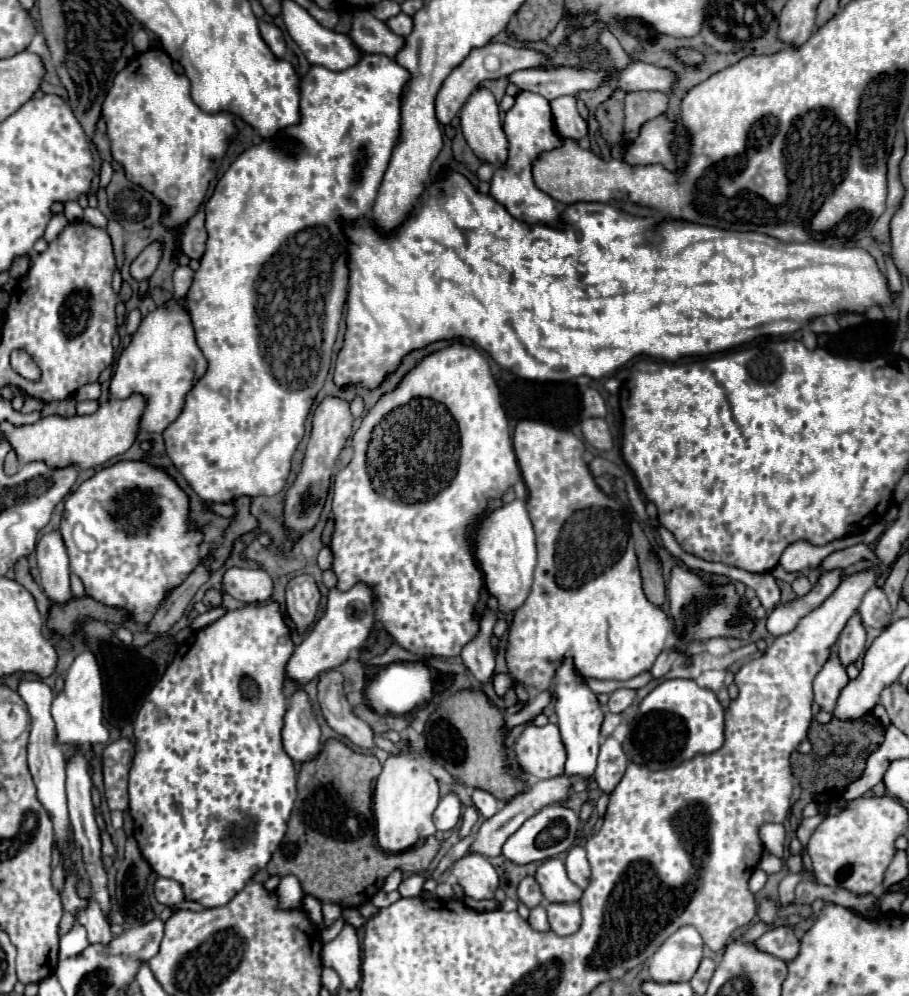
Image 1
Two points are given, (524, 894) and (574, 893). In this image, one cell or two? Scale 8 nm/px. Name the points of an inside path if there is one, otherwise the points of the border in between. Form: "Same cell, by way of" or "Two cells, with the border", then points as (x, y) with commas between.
Two cells, with the border (533, 876), (536, 879), (536, 882), (538, 882), (538, 884), (540, 885), (540, 890), (541, 893), (544, 895), (545, 902)

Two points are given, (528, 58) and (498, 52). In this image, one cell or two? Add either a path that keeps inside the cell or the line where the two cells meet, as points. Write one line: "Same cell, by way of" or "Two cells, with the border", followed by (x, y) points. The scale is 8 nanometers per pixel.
Same cell, by way of (512, 54)

